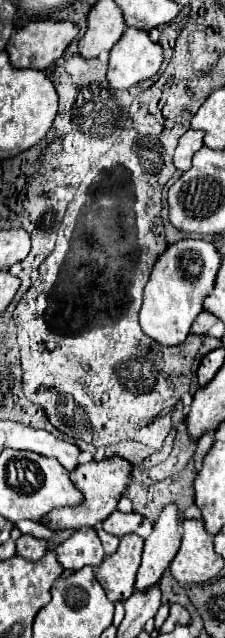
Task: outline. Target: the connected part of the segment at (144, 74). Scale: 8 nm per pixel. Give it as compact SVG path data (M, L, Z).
M127 27L111 49L107 81L113 89L129 89L151 79L163 61L161 45L153 43L145 31Z

